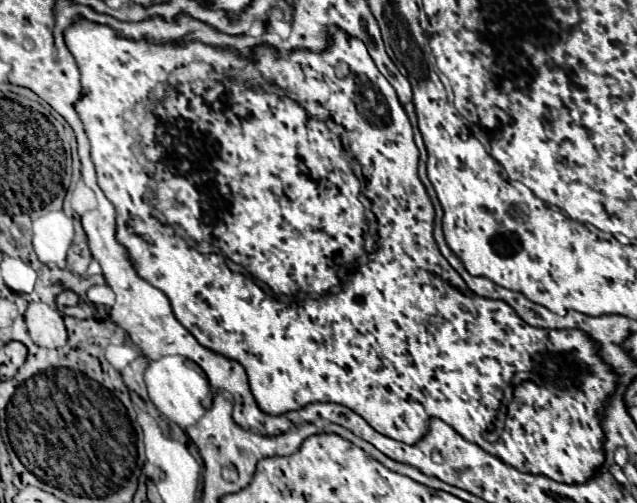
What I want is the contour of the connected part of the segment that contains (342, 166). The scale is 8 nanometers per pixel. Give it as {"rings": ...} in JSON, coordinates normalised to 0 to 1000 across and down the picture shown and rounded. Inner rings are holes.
{"rings":[[[127,40],[127,44],[121,44],[121,48],[115,48],[115,52],[108,52],[108,56],[105,56],[105,60],[102,60],[102,83],[105,83],[105,95],[108,95],[108,99],[111,99],[111,107],[115,107],[115,111],[118,111],[118,119],[121,119],[121,131],[124,131],[124,139],[127,139],[127,171],[130,171],[130,175],[133,175],[133,187],[130,187],[130,195],[127,195],[127,199],[124,199],[124,203],[121,203],[121,207],[118,207],[118,215],[121,215],[121,223],[124,223],[124,231],[127,231],[127,239],[130,239],[130,247],[133,247],[133,262],[137,262],[137,270],[140,270],[140,278],[143,278],[143,314],[146,314],[146,326],[149,326],[149,334],[152,334],[152,362],[155,362],[155,370],[159,370],[159,378],[162,378],[162,386],[165,386],[165,390],[168,390],[168,394],[171,394],[171,398],[174,398],[174,402],[177,402],[177,410],[181,410],[181,417],[184,417],[184,449],[187,449],[187,453],[184,453],[184,473],[187,473],[187,481],[193,481],[193,489],[199,489],[199,497],[203,497],[203,509],[206,509],[206,517],[209,517],[209,521],[212,521],[212,537],[215,537],[215,541],[218,541],[218,549],[221,549],[221,553],[228,553],[228,557],[231,557],[231,561],[234,561],[234,565],[240,565],[240,569],[243,569],[243,573],[250,573],[250,577],[253,577],[253,581],[259,581],[259,584],[262,584],[262,592],[265,592],[265,596],[268,596],[268,608],[272,608],[272,620],[275,620],[275,632],[278,632],[278,636],[281,636],[281,640],[284,640],[284,644],[287,644],[287,648],[290,648],[290,652],[294,652],[294,656],[297,656],[297,660],[300,660],[300,664],[303,664],[303,668],[306,668],[306,672],[309,672],[309,680],[312,680],[312,684],[319,684],[319,688],[322,688],[322,692],[331,692],[331,696],[338,696],[338,700],[344,700],[344,704],[350,704],[350,708],[356,708],[356,712],[366,712],[366,716],[372,716],[372,720],[378,720],[378,724],[381,724],[381,728],[385,728],[385,736],[388,736],[388,748],[391,748],[391,763],[394,763],[394,779],[397,779],[397,787],[400,787],[400,795],[403,795],[403,803],[407,803],[407,811],[410,811],[410,815],[413,815],[413,819],[419,819],[419,823],[432,823],[432,827],[435,827],[435,823],[447,823],[447,819],[454,819],[454,815],[469,815],[469,811],[473,811],[473,807],[482,807],[482,803],[488,803],[488,799],[526,799],[526,803],[535,803],[535,807],[545,807],[545,811],[551,811],[551,815],[554,815],[554,819],[560,819],[560,823],[564,823],[564,827],[567,827],[567,831],[570,831],[570,835],[573,835],[573,839],[576,839],[576,843],[579,843],[579,847],[582,847],[582,851],[589,851],[589,855],[592,855],[592,859],[598,859],[598,863],[604,863],[604,867],[611,867],[611,871],[617,871],[617,875],[626,875],[626,879],[636,879],[636,883],[651,883],[651,879],[655,879],[655,875],[658,875],[658,871],[664,871],[664,863],[667,863],[667,859],[670,859],[670,835],[673,835],[673,831],[677,831],[677,827],[686,827],[686,831],[692,831],[692,835],[695,835],[695,839],[702,839],[702,843],[705,843],[705,847],[708,847],[708,851],[714,851],[714,855],[717,855],[717,859],[721,859],[721,863],[724,863],[724,867],[727,867],[727,871],[730,871],[730,875],[739,875],[739,879],[746,879],[746,883],[752,883],[752,887],[755,887],[755,891],[758,891],[758,895],[765,895],[765,899],[768,899],[768,903],[777,903],[777,907],[780,907],[780,911],[786,911],[786,915],[790,915],[790,918],[796,918],[796,922],[802,922],[802,926],[805,926],[805,930],[812,930],[812,934],[818,934],[818,938],[834,938],[834,942],[856,942],[856,946],[862,946],[862,950],[865,950],[865,954],[871,954],[871,958],[887,958],[887,962],[915,962],[915,958],[922,958],[922,954],[925,954],[925,950],[931,950],[931,946],[934,946],[934,942],[937,942],[937,938],[943,938],[943,930],[947,930],[947,918],[950,918],[950,891],[947,891],[947,883],[950,883],[950,859],[947,859],[947,847],[943,847],[943,839],[947,839],[947,819],[950,819],[950,811],[953,811],[953,799],[956,799],[956,791],[959,791],[959,783],[962,783],[962,779],[965,779],[965,759],[969,759],[969,740],[965,740],[965,736],[962,736],[962,728],[959,728],[959,724],[953,724],[953,720],[950,720],[950,716],[947,716],[947,712],[943,712],[943,704],[940,704],[940,684],[937,684],[937,680],[934,680],[934,676],[931,676],[931,672],[928,672],[928,668],[925,668],[925,664],[922,664],[922,660],[915,660],[915,656],[909,656],[909,652],[903,652],[903,656],[846,656],[846,652],[837,652],[837,648],[830,648],[830,644],[827,644],[827,640],[821,640],[821,632],[815,632],[815,624],[808,624],[808,616],[805,616],[805,612],[802,612],[802,608],[799,608],[799,604],[796,604],[796,600],[790,600],[790,596],[768,596],[768,592],[752,592],[752,588],[749,588],[749,584],[739,584],[739,581],[733,581],[733,577],[724,577],[724,573],[733,573],[733,569],[727,569],[727,553],[721,553],[721,545],[717,545],[717,541],[714,541],[714,537],[708,537],[708,525],[705,525],[705,521],[702,521],[702,517],[699,517],[699,513],[695,513],[695,505],[689,505],[689,493],[686,493],[686,485],[683,485],[683,477],[680,477],[680,429],[683,429],[683,421],[680,421],[680,406],[677,406],[677,394],[673,394],[673,386],[670,386],[670,378],[667,378],[667,370],[664,370],[664,366],[661,366],[661,358],[658,358],[658,350],[655,350],[655,322],[658,322],[658,298],[655,298],[655,290],[651,290],[651,282],[648,282],[648,254],[645,254],[645,247],[642,247],[642,235],[639,235],[639,227],[636,227],[636,219],[633,219],[633,211],[626,211],[626,199],[623,199],[623,187],[620,187],[620,179],[617,179],[617,171],[614,171],[614,167],[611,167],[611,163],[608,163],[608,155],[604,155],[604,151],[601,151],[601,147],[598,147],[598,143],[595,143],[595,139],[592,139],[592,131],[589,131],[589,123],[586,123],[586,119],[582,119],[582,111],[579,111],[579,103],[576,103],[576,95],[573,95],[573,91],[570,91],[570,83],[564,83],[564,80],[560,80],[560,76],[551,76],[551,72],[545,72],[545,68],[538,68],[538,60],[526,60],[526,68],[523,68],[523,76],[526,76],[526,83],[523,83],[523,91],[520,91],[520,99],[510,99],[510,103],[507,103],[507,107],[495,107],[495,103],[476,103],[476,99],[463,99],[463,107],[454,107],[454,111],[451,111],[451,115],[438,115],[438,107],[435,107],[435,103],[432,103],[432,99],[425,99],[425,95],[403,95],[403,99],[400,99],[400,107],[397,107],[397,115],[391,115],[391,119],[400,119],[400,123],[407,123],[407,131],[403,131],[403,139],[407,139],[407,147],[410,147],[410,155],[407,155],[407,159],[397,159],[397,163],[394,163],[394,175],[397,175],[397,179],[394,179],[394,175],[385,175],[385,171],[378,171],[378,167],[375,167],[375,163],[372,163],[372,159],[359,159],[359,163],[356,163],[356,171],[353,171],[353,179],[347,179],[347,167],[344,167],[344,163],[334,163],[334,167],[325,167],[325,163],[319,163],[319,159],[306,159],[306,163],[300,163],[300,167],[287,167],[287,171],[281,171],[281,179],[259,179],[259,191],[256,191],[256,199],[250,199],[250,203],[245,203],[245,201],[246,201],[246,199],[245,199],[245,197],[243,197],[243,175],[246,175],[246,167],[259,167],[259,163],[265,163],[265,151],[268,151],[268,143],[272,143],[272,139],[275,139],[275,135],[281,135],[281,131],[294,131],[294,127],[300,127],[300,125],[303,125],[303,123],[314,123],[314,121],[317,121],[317,119],[319,119],[319,115],[317,115],[317,109],[325,109],[325,127],[331,127],[331,131],[334,131],[334,135],[338,135],[338,139],[341,139],[341,143],[344,143],[344,147],[363,147],[363,143],[366,143],[366,147],[378,147],[378,143],[381,143],[381,139],[385,139],[385,131],[388,131],[388,119],[385,119],[385,115],[372,115],[372,107],[369,107],[369,103],[363,103],[363,99],[334,99],[334,95],[328,95],[328,91],[325,91],[325,89],[322,89],[322,87],[316,87],[316,85],[314,85],[314,83],[298,83],[298,85],[297,85],[297,87],[294,87],[294,91],[284,91],[284,95],[281,95],[281,91],[243,91],[243,87],[234,87],[234,83],[206,83],[206,80],[196,80],[196,76],[187,76],[187,72],[184,72],[184,68],[181,68],[181,60],[174,60],[174,56],[171,56],[171,52],[155,52],[155,48],[143,48],[143,44],[137,44],[137,40]],[[535,119],[538,119],[538,123],[542,123],[542,127],[548,127],[548,135],[551,135],[551,151],[545,151],[545,155],[538,155],[538,159],[535,159],[535,155],[529,155],[529,151],[526,151],[526,127],[529,127],[529,123],[535,123]],[[429,167],[432,167],[432,171],[438,171],[438,175],[441,175],[441,179],[444,179],[444,183],[447,183],[447,187],[451,187],[451,191],[460,191],[460,195],[463,195],[463,199],[469,199],[469,203],[479,203],[479,199],[484,199],[484,201],[480,201],[480,207],[479,207],[479,219],[480,219],[480,221],[482,221],[482,223],[479,223],[479,219],[476,219],[476,215],[473,215],[473,211],[469,211],[469,207],[466,207],[466,203],[460,203],[460,199],[457,199],[457,195],[447,195],[447,191],[435,191],[435,187],[429,187],[429,183],[425,183],[425,179],[429,179]],[[223,308],[228,308],[228,310],[231,310],[231,314],[237,314],[237,318],[240,318],[240,322],[237,322],[237,320],[234,320],[234,322],[232,322],[232,330],[242,330],[242,322],[243,322],[243,326],[246,326],[246,346],[243,346],[243,348],[242,348],[242,346],[240,346],[240,338],[237,338],[237,336],[235,336],[235,334],[234,334],[234,332],[231,332],[231,330],[229,330],[229,328],[226,328],[226,330],[224,330],[224,334],[221,334],[221,326],[218,326],[218,318],[217,318],[217,314],[223,314]],[[545,310],[548,310],[548,314],[554,314],[554,318],[560,318],[560,322],[564,322],[564,328],[562,328],[562,326],[560,326],[560,322],[559,322],[559,320],[554,320],[554,322],[553,322],[553,336],[554,336],[554,340],[556,340],[556,346],[557,346],[557,348],[559,348],[559,350],[562,350],[562,354],[565,354],[565,356],[567,356],[567,360],[568,360],[568,362],[570,362],[570,354],[573,354],[573,370],[570,370],[570,390],[573,390],[573,392],[567,392],[567,396],[568,396],[568,398],[567,398],[567,402],[568,402],[568,404],[570,404],[570,406],[567,406],[567,402],[564,402],[564,374],[567,374],[567,366],[564,366],[564,358],[560,358],[560,354],[557,354],[557,350],[554,350],[554,342],[551,342],[551,330],[548,330],[548,322],[551,322],[551,318],[548,318],[548,314],[545,314]],[[573,429],[575,429],[575,433],[576,433],[576,445],[578,445],[578,449],[579,449],[579,459],[578,459],[578,467],[576,467],[576,469],[575,469],[575,471],[573,471],[573,473],[571,473],[571,481],[573,481],[573,497],[575,497],[575,507],[570,507],[570,509],[567,509],[567,505],[570,505],[570,469],[573,469],[573,465],[576,465],[576,445],[573,445]],[[262,445],[268,445],[268,449],[284,449],[284,453],[287,453],[287,457],[290,457],[290,465],[294,465],[294,469],[297,469],[297,473],[300,473],[300,477],[303,477],[303,481],[316,481],[316,473],[325,473],[325,477],[328,477],[328,481],[317,481],[317,483],[316,483],[316,485],[317,485],[317,487],[319,487],[319,489],[322,489],[322,491],[311,491],[311,497],[309,497],[309,493],[297,493],[297,485],[294,485],[294,481],[290,481],[290,477],[287,477],[287,473],[284,473],[284,469],[278,469],[278,465],[275,465],[275,461],[272,461],[272,453],[265,453],[265,449],[262,449]],[[331,481],[334,481],[334,485],[341,485],[341,489],[344,489],[344,493],[347,493],[347,505],[356,505],[356,513],[363,513],[363,521],[369,521],[369,525],[378,525],[378,529],[381,529],[381,533],[385,533],[385,541],[388,541],[388,545],[391,545],[391,549],[397,549],[397,545],[400,545],[400,553],[403,553],[403,545],[407,545],[407,553],[403,553],[403,557],[407,557],[407,561],[410,561],[410,565],[416,565],[416,569],[422,569],[422,573],[425,573],[425,577],[429,577],[429,581],[432,581],[432,584],[447,584],[447,588],[460,588],[460,584],[463,584],[463,581],[469,581],[469,577],[476,577],[476,581],[501,581],[501,584],[504,584],[504,588],[498,588],[498,592],[488,592],[488,588],[482,588],[482,592],[479,592],[479,596],[466,596],[466,600],[463,600],[463,604],[451,604],[451,600],[447,600],[447,596],[441,596],[441,592],[432,592],[432,588],[425,588],[425,584],[422,584],[422,581],[419,581],[419,577],[416,577],[416,573],[413,573],[413,569],[407,569],[407,565],[403,565],[403,561],[397,561],[397,557],[394,557],[394,553],[385,553],[385,549],[381,549],[381,545],[372,545],[372,541],[363,541],[363,537],[359,537],[359,533],[356,533],[356,525],[353,525],[353,513],[350,513],[350,509],[347,509],[347,505],[316,505],[316,503],[331,503],[331,501],[342,501],[342,499],[344,499],[344,493],[342,493],[342,491],[341,491],[341,489],[338,489],[338,487],[334,487],[334,485],[333,485],[333,483],[331,483]],[[564,509],[567,509],[567,511],[565,511],[565,515],[564,515],[564,519],[562,519],[562,521],[564,521],[564,523],[568,523],[568,525],[573,525],[573,529],[564,529],[564,533],[560,533],[560,537],[554,537],[554,541],[548,541],[548,545],[545,545],[545,543],[546,543],[546,537],[545,537],[545,535],[542,535],[542,533],[540,533],[540,531],[538,531],[538,529],[532,529],[532,521],[535,521],[535,525],[551,525],[551,521],[557,521],[557,517],[560,517],[560,513],[564,513]],[[532,551],[534,551],[534,553],[538,553],[538,561],[535,561],[535,573],[532,573],[532,581],[513,581],[513,577],[516,577],[516,573],[520,573],[520,569],[529,569],[529,565],[532,565]]]}

